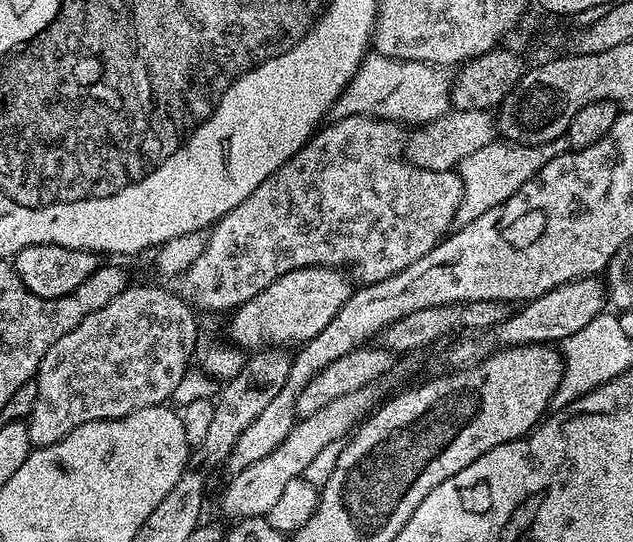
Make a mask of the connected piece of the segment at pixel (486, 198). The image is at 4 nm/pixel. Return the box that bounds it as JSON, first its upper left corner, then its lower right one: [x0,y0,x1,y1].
[455,136,570,226]

